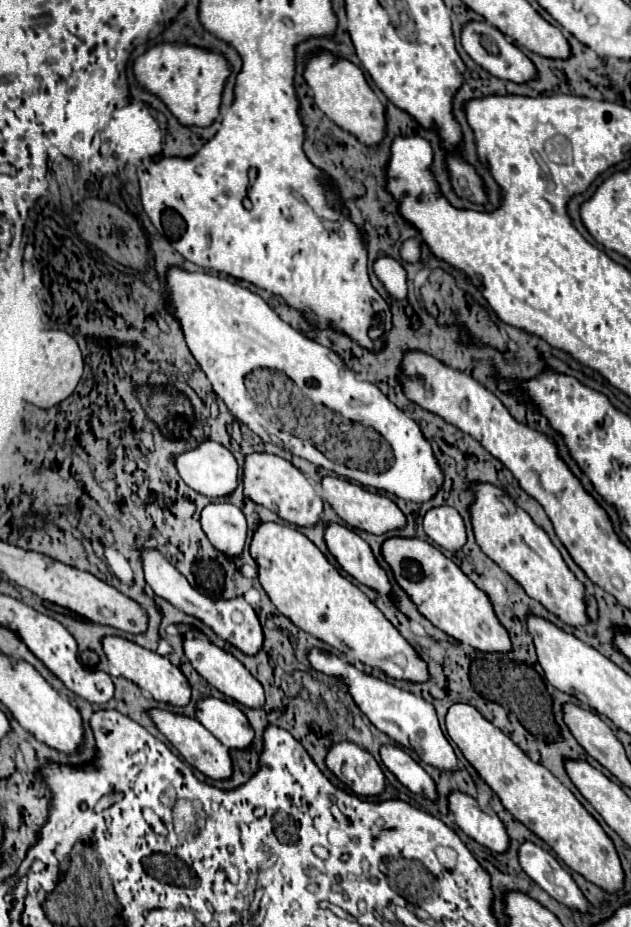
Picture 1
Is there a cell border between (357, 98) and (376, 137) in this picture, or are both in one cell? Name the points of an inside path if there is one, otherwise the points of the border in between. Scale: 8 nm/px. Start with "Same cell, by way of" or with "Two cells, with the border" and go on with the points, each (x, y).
Same cell, by way of (362, 117)

